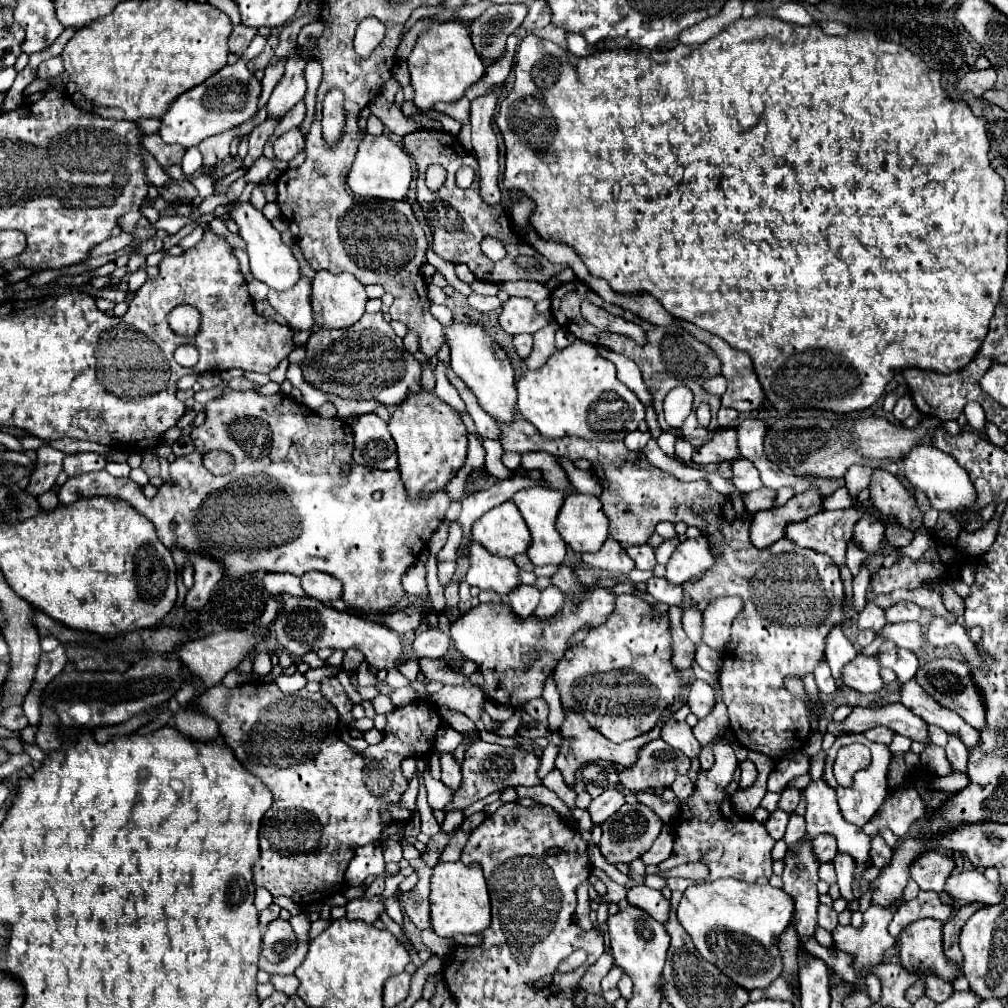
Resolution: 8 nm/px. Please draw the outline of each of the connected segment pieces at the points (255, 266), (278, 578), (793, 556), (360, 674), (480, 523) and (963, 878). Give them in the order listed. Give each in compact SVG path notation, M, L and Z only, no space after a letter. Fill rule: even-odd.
M249 202L237 206L231 212L231 216L239 224L239 234L247 244L247 254L249 254L249 260L251 260L253 278L267 284L273 290L293 288L301 280L301 268L299 268L299 262L293 256L291 248L281 242L281 234L271 226L271 222L259 210L255 210Z
M265 574L263 586L271 596L281 596L281 594L305 596L301 590L299 578L293 574Z
M519 412L515 414L515 422L513 422L511 426L503 426L503 424L499 424L499 426L501 426L501 430L503 430L503 434L501 434L501 444L503 444L505 450L519 452L519 454L521 454L521 452L529 452L529 450L543 450L543 452L547 450L549 454L553 454L553 456L557 456L557 458L559 458L559 456L565 456L565 458L569 458L569 460L579 460L579 458L591 460L593 472L599 476L601 486L603 486L601 504L603 504L603 512L605 512L605 516L607 516L607 520L609 520L609 536L611 536L613 540L617 540L621 546L625 546L625 548L637 546L637 544L645 544L645 542L651 538L651 534L653 534L653 530L655 530L655 526L657 526L659 522L671 522L671 524L685 522L687 526L703 526L703 532L705 532L705 536L709 538L713 550L717 550L717 566L713 566L713 570L707 570L701 582L685 582L685 584L683 584L685 596L689 594L689 596L691 596L693 600L697 600L697 602L703 600L703 598L717 598L717 596L741 596L743 602L745 602L743 612L741 612L741 614L735 618L735 622L733 622L731 642L729 642L729 646L727 646L727 650L725 650L725 660L723 660L721 674L719 674L719 682L721 682L721 688L723 688L723 702L725 702L725 706L727 706L727 710L729 710L729 720L731 720L731 726L729 726L729 728L731 728L731 734L733 734L733 738L735 738L741 746L745 746L747 750L755 750L755 752L767 754L767 756L771 756L771 758L783 758L783 756L785 756L787 752L791 752L793 748L799 748L801 744L805 744L807 738L809 738L809 724L807 724L807 708L805 708L805 702L803 702L799 696L791 694L791 692L785 688L785 682L783 682L783 680L785 680L785 678L801 678L801 680L803 680L807 674L811 674L811 672L817 668L817 664L825 658L825 638L829 636L829 628L833 628L833 626L837 626L837 624L843 626L843 622L845 622L845 610L843 610L843 604L845 604L845 590L843 590L843 582L841 582L841 576L839 576L839 568L833 564L833 560L831 560L827 554L819 554L819 552L809 550L809 548L799 548L797 544L793 544L793 542L789 542L789 540L777 540L777 542L775 542L773 546L769 546L767 550L757 550L757 548L753 548L751 542L749 542L749 516L747 516L745 522L739 522L739 520L735 520L735 510L729 510L731 522L729 522L729 524L723 524L725 512L723 512L721 508L727 504L727 496L723 496L723 494L719 494L717 490L709 488L705 480L697 480L697 482L689 482L689 484L679 482L679 480L677 480L675 476L671 476L669 472L663 472L663 470L651 466L651 464L645 460L645 454L643 454L643 452L631 452L631 450L627 450L621 440L617 440L617 442L609 442L609 440L603 440L603 442L589 442L589 440L581 440L581 438L553 438L553 440L547 438L547 440L545 440L533 424L529 424L527 420L521 418Z
M363 660L363 664L357 668L357 680L359 680L359 686L373 686L375 684L375 676L371 674L371 666L367 660Z
M509 500L501 506L489 510L473 526L473 540L479 540L491 554L515 558L529 548L531 534L519 512L519 508Z
M967 870L961 874L953 874L945 888L943 888L949 896L953 896L955 900L965 900L965 902L981 902L985 906L993 906L1001 900L1005 900L1005 896L999 892L999 886L989 882L981 872L977 870Z

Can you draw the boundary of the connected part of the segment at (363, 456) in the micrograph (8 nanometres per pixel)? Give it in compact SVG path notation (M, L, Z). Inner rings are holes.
M363 414L353 424L355 434L355 464L377 468L377 470L393 470L397 468L397 452L395 442L387 430L387 422L383 422L377 414Z

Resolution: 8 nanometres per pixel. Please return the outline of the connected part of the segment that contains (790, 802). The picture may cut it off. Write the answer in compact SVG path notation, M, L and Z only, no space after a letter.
M787 788L787 790L783 790L781 792L781 800L779 800L779 808L781 810L785 810L785 812L793 812L795 808L797 808L797 804L799 804L799 790L795 790L795 788Z

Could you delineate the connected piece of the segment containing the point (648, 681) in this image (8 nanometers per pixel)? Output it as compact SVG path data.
M621 594L609 620L591 630L587 638L569 648L565 658L557 664L553 678L561 694L561 704L569 712L581 714L595 730L611 742L625 742L649 732L663 710L667 710L681 692L681 672L671 664L673 638L669 630L669 616L655 616L653 606L639 596Z

